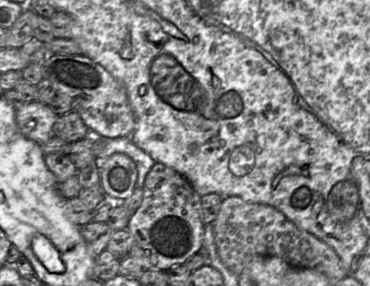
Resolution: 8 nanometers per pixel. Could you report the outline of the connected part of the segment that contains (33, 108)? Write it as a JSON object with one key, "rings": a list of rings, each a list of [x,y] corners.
{"rings":[[[37,101],[27,102],[16,109],[16,123],[20,132],[39,144],[48,142],[53,136],[53,127],[58,115],[49,105]]]}

